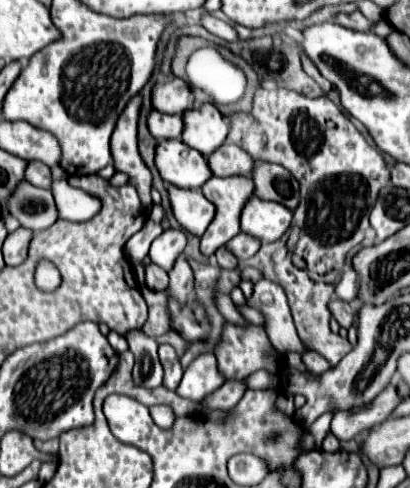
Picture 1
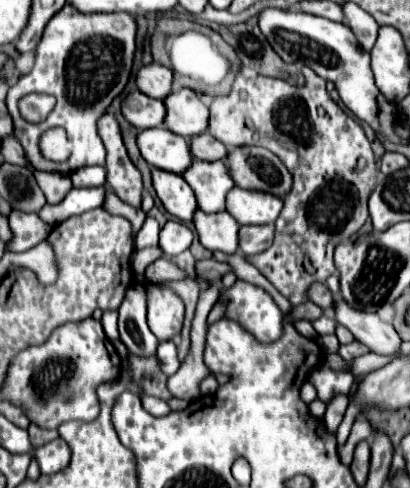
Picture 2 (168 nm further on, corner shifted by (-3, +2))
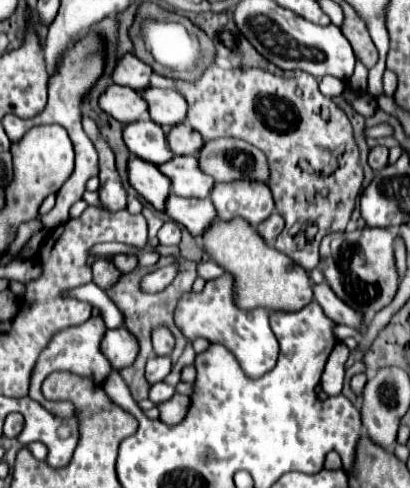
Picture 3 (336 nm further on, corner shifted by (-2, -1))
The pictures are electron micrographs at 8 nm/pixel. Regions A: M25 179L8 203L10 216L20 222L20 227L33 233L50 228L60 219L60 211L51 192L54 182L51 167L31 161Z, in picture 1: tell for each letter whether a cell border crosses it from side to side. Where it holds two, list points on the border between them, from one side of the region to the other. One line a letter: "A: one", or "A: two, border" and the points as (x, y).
A: two, border (25, 181), (38, 186), (50, 189)

